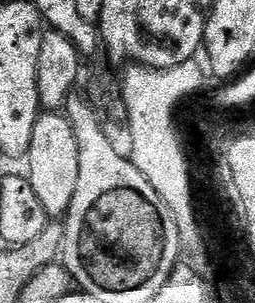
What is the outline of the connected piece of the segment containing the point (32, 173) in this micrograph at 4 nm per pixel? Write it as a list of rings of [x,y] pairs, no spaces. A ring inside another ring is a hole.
[[[55,110],[40,115],[38,122],[33,126],[33,138],[25,157],[25,163],[27,163],[25,175],[33,186],[33,194],[41,198],[41,206],[45,206],[48,217],[62,217],[73,202],[79,173],[77,138],[66,115]]]

